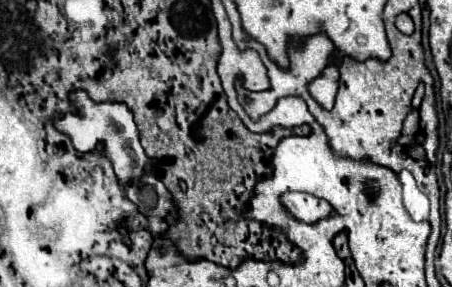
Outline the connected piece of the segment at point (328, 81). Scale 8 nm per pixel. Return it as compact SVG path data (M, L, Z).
M337 64L325 68L325 76L317 76L317 80L309 82L309 94L321 104L321 108L329 110L335 104L337 96Z

